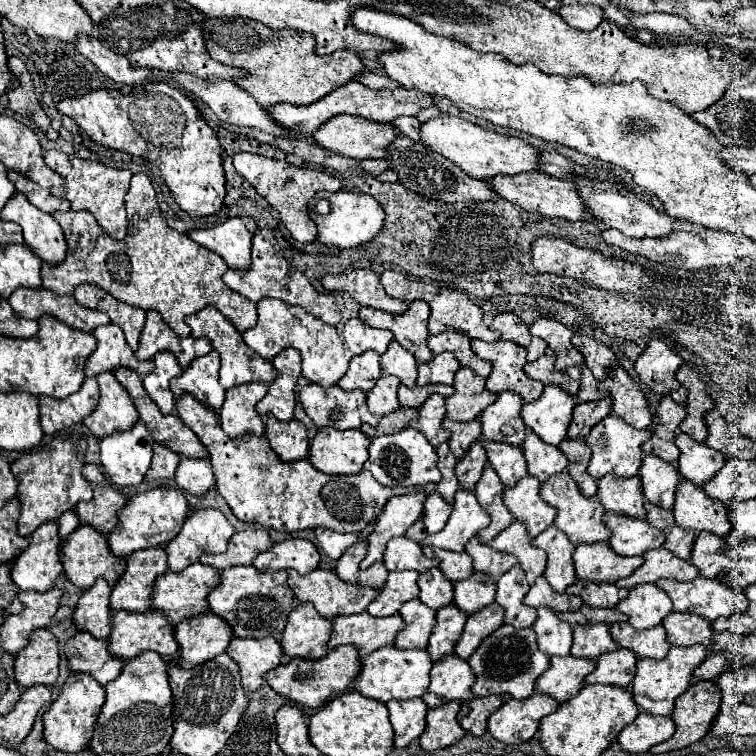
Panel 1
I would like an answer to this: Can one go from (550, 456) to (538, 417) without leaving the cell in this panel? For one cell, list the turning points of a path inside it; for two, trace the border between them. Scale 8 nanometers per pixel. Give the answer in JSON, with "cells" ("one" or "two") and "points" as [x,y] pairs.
{"cells":"two","points":[[527,428],[531,428],[542,440],[545,440],[548,444],[558,446]]}

